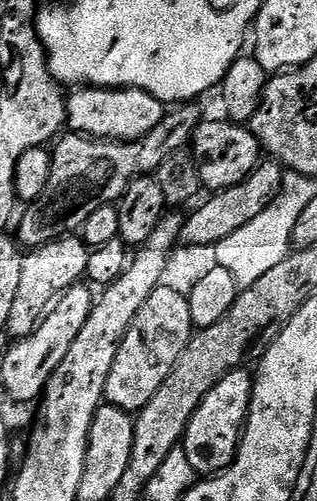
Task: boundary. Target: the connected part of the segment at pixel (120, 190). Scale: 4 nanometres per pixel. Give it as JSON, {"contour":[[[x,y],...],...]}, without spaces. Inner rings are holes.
{"contour":[[[190,101],[167,110],[160,125],[156,125],[156,129],[142,139],[107,141],[81,133],[63,134],[50,151],[52,177],[48,177],[44,193],[40,193],[37,201],[25,208],[22,220],[21,215],[17,220],[16,238],[19,244],[33,249],[63,239],[65,235],[81,232],[84,221],[88,221],[96,209],[117,204],[133,179],[153,176],[164,157],[183,150],[193,140],[195,129],[204,121],[204,114],[198,105]]]}

